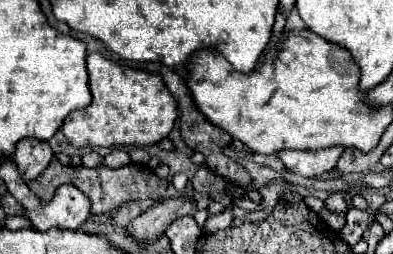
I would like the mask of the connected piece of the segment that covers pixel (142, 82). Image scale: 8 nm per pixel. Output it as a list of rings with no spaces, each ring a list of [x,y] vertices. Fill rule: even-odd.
[[[88,54],[86,64],[90,74],[92,104],[72,112],[62,126],[66,140],[74,148],[112,148],[126,144],[146,146],[156,144],[170,134],[178,116],[176,100],[158,74],[116,64],[100,54]]]

